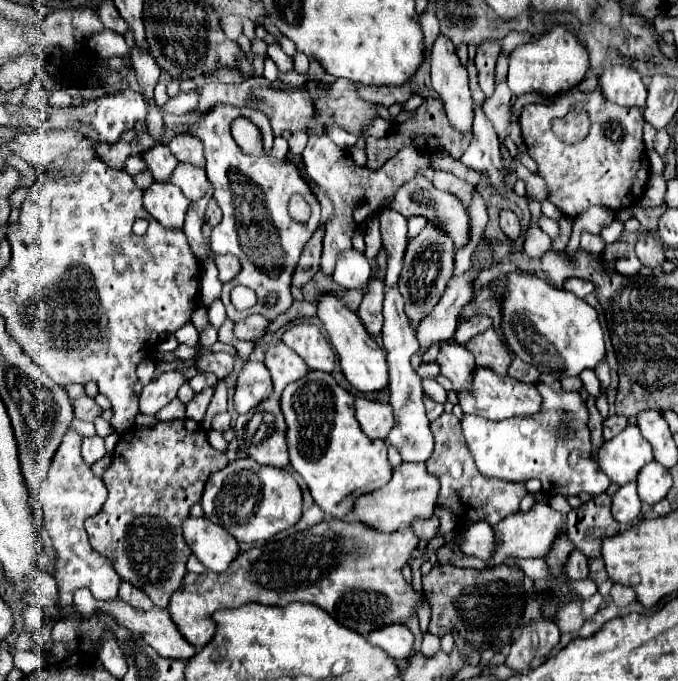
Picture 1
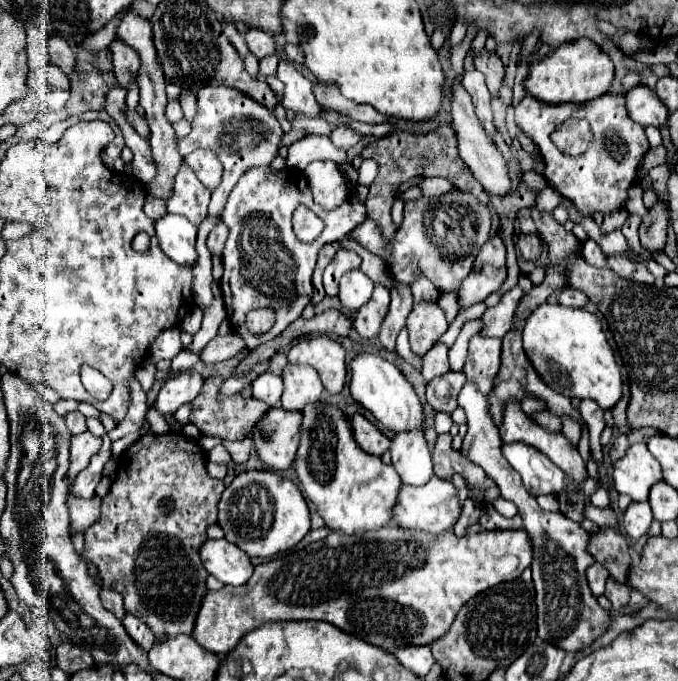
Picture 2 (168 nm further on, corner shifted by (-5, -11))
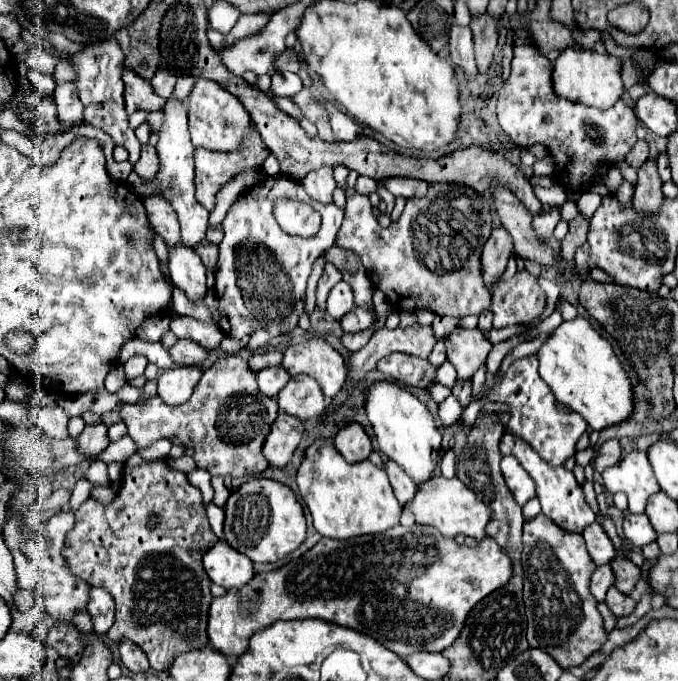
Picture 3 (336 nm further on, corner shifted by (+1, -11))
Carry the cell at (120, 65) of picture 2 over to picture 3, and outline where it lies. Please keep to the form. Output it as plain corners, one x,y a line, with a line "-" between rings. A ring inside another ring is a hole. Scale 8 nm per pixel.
125,69
123,71
123,81
125,81
125,109
127,113
135,111
161,111
165,105
163,97
157,97
151,89
151,83
135,75
133,71

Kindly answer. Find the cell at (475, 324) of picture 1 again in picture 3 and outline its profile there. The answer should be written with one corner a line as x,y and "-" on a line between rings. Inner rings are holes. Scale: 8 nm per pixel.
519,271
509,281
495,281
491,287
493,293
493,327
509,327
517,323
531,323
545,309
547,295
539,287
537,279

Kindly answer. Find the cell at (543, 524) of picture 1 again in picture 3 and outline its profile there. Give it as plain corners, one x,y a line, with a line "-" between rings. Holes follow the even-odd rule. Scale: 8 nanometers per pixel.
397,525
377,535
363,535
347,541
323,537
301,559
289,561
281,569
269,573
257,573
253,583
249,581
243,587
229,589
223,597
213,599
207,629
209,647
227,657
239,657
241,651
249,647
249,637
275,621
317,617
361,631
403,659
417,651
443,651
459,637
459,631
475,603
503,587
511,573
511,559
507,559
495,539
485,537
475,547
457,545
455,539
443,537
429,525

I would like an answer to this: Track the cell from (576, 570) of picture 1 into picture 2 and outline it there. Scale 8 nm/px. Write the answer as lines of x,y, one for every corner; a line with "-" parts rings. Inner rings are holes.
593,563
593,565
587,569
587,581
589,581
589,587
591,587
591,591
593,591
595,597
603,595
607,577
609,577
609,573
607,573
605,567
601,567
601,563

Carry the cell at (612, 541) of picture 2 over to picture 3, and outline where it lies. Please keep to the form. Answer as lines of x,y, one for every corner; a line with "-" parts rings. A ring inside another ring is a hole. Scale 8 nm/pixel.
615,557
611,563
611,569
615,573
615,587
621,593
631,593
635,589
635,583
641,579
641,569
627,561
625,557

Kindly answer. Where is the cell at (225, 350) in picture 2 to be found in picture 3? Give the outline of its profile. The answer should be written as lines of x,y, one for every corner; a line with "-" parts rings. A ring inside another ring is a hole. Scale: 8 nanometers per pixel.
191,339
177,341
169,349
169,355
175,365
201,365
209,357
209,353
203,347
199,347
199,343
195,343

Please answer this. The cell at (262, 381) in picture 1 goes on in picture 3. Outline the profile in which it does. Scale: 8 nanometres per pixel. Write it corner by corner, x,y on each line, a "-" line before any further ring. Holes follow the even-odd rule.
265,367
263,371
257,373
257,383
259,383
259,391
267,397
277,397
277,393
289,383
291,375
281,367

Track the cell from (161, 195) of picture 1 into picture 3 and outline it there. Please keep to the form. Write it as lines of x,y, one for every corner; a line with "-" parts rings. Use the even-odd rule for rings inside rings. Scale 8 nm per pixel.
191,247
169,249
169,271
173,287
181,289
189,301
201,301
207,295
207,271

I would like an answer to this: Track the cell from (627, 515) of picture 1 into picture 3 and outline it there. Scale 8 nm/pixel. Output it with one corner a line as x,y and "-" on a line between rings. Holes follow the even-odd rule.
627,515
623,521
623,537
635,545
635,547
645,547
653,541
657,541
657,533
651,527
651,521
647,515

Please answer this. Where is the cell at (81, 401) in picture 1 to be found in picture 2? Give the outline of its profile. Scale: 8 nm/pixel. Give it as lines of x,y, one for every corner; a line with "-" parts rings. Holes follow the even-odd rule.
71,411
71,413
65,415
65,423
67,423
67,427
71,429
73,435
79,435
79,433
87,431
85,421
87,421
87,417
81,411

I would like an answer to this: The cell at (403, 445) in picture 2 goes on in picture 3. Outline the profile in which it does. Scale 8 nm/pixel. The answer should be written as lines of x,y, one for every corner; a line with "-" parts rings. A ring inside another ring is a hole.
391,459
385,465
385,471
389,475
389,483
393,487
393,493
397,497
397,501
401,503
401,507
405,507
417,493
415,483
409,479
409,475
403,475
403,469
397,467
397,463
393,463

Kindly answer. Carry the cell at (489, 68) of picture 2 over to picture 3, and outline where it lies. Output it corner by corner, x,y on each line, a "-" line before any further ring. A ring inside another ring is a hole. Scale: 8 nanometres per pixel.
487,13
475,17
471,21
471,31
473,31
473,41
475,41
477,69
479,73
487,73
493,61
497,39
499,39
499,17
491,17

